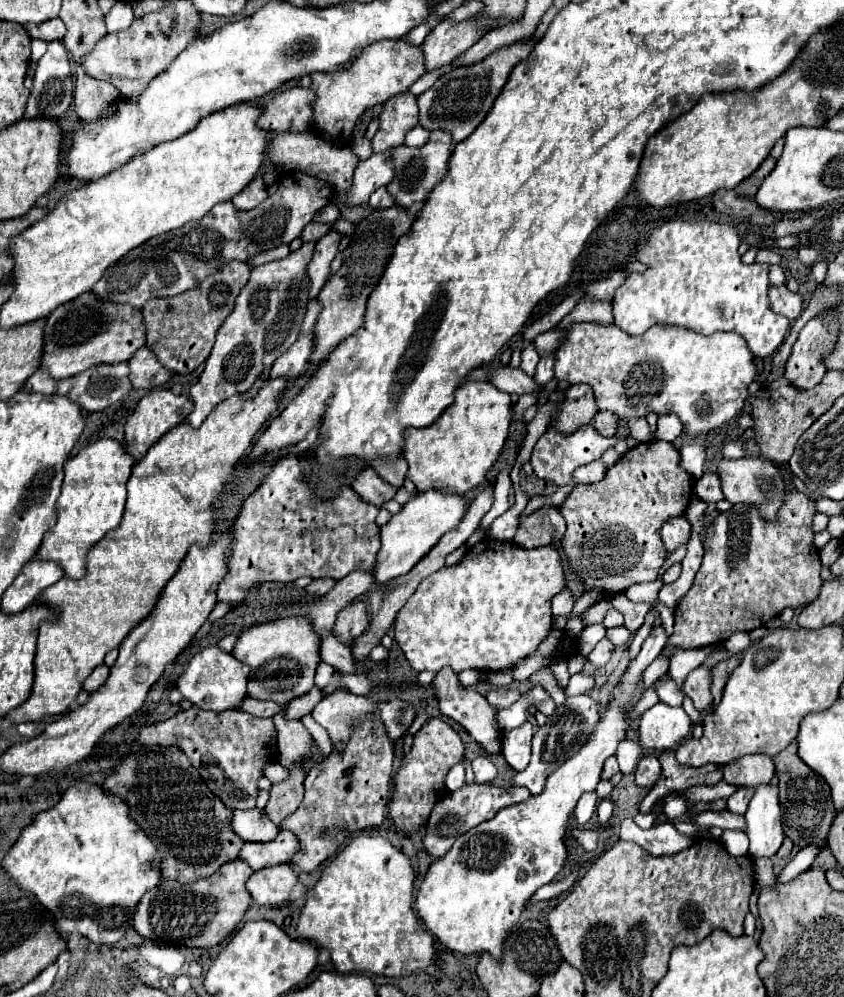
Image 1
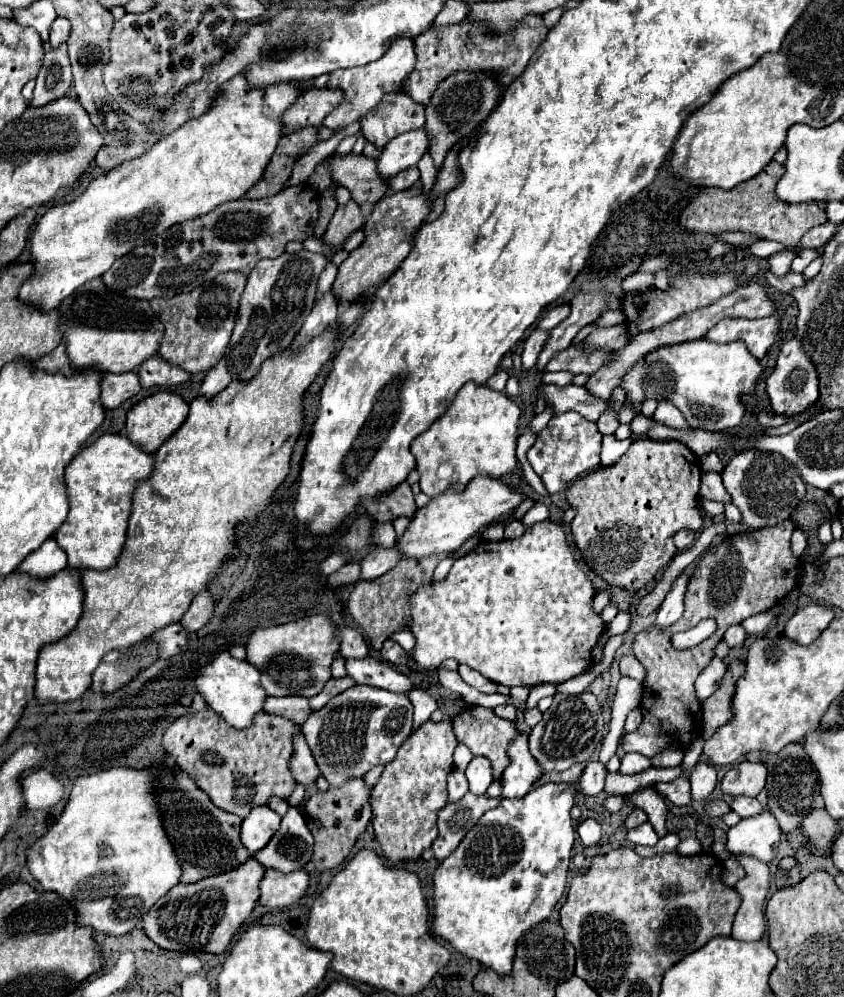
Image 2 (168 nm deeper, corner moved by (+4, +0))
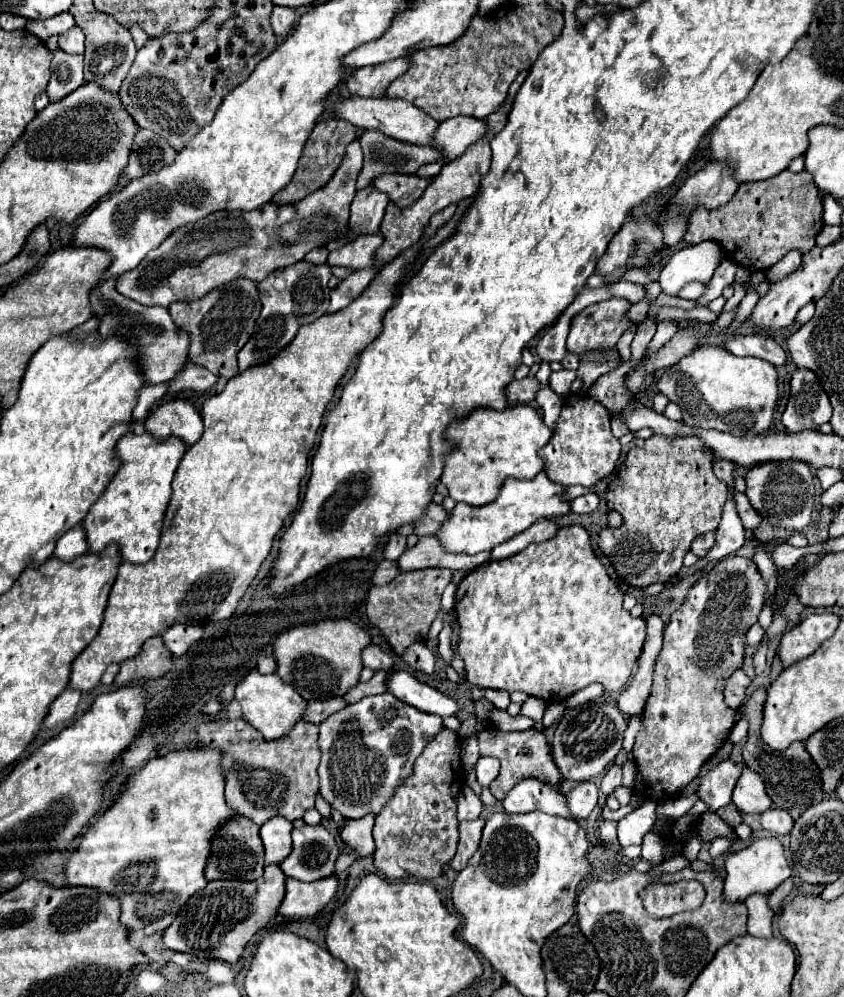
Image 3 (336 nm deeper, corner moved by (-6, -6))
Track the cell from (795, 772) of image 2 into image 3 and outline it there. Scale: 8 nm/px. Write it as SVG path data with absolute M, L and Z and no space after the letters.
M760 686L756 688L746 704L742 708L738 708L738 716L740 718L746 718L750 728L748 728L748 742L744 744L744 762L750 770L758 770L760 776L764 778L766 782L766 792L768 796L772 798L774 806L778 808L784 808L790 812L790 816L796 820L800 818L800 814L822 802L824 800L824 792L822 792L822 780L820 780L820 770L818 766L812 762L812 756L808 754L806 746L800 742L800 744L792 744L788 750L784 752L776 752L770 750L762 740L760 740L760 718L762 718L762 704L764 704L764 694L766 690Z

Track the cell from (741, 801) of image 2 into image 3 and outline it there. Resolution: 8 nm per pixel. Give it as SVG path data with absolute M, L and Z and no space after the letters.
M768 808L760 814L760 822L762 822L762 828L772 832L774 836L786 836L790 834L792 826L794 826L794 820L790 818L790 814L782 808Z

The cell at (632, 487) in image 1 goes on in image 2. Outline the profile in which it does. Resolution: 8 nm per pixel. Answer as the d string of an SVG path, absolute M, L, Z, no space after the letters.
M644 438L644 440L636 440L632 442L632 446L628 448L628 452L612 466L600 466L598 470L578 478L568 490L566 490L566 498L570 502L570 506L576 508L576 518L572 520L572 536L574 536L574 542L578 546L578 550L582 552L586 564L602 578L606 580L610 586L622 586L622 588L628 588L628 590L640 590L644 588L650 580L654 580L654 576L674 558L674 554L678 552L678 548L674 546L674 534L684 530L684 528L692 528L692 530L700 530L702 524L704 524L704 512L702 508L698 506L700 502L700 496L698 496L698 488L700 488L700 474L702 474L702 468L700 468L700 460L698 456L694 456L694 452L690 452L690 448L686 448L682 442L656 442L656 440L650 440L650 438Z

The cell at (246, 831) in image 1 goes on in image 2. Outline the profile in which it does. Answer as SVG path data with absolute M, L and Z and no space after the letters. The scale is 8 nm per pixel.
M268 806L252 808L250 816L244 818L242 822L242 836L240 836L250 856L254 856L254 852L260 852L270 842L270 838L278 828L280 828L280 816L274 810L270 810Z

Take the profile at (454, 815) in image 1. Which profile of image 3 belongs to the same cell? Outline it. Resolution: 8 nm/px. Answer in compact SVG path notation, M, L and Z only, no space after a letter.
M480 816L476 820L466 820L466 822L460 822L458 830L460 830L460 840L458 840L458 850L454 854L454 858L450 860L450 868L460 872L468 860L472 858L472 854L478 850L478 844L480 844L480 834L482 834L482 828L484 828L484 822L486 818Z

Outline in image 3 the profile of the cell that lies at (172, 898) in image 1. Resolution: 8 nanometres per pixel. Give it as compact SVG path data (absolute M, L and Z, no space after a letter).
M272 864L264 868L264 876L252 882L218 880L196 892L176 914L174 922L164 930L162 942L166 948L202 958L218 958L236 964L250 938L262 930L278 912L284 898L284 872Z

